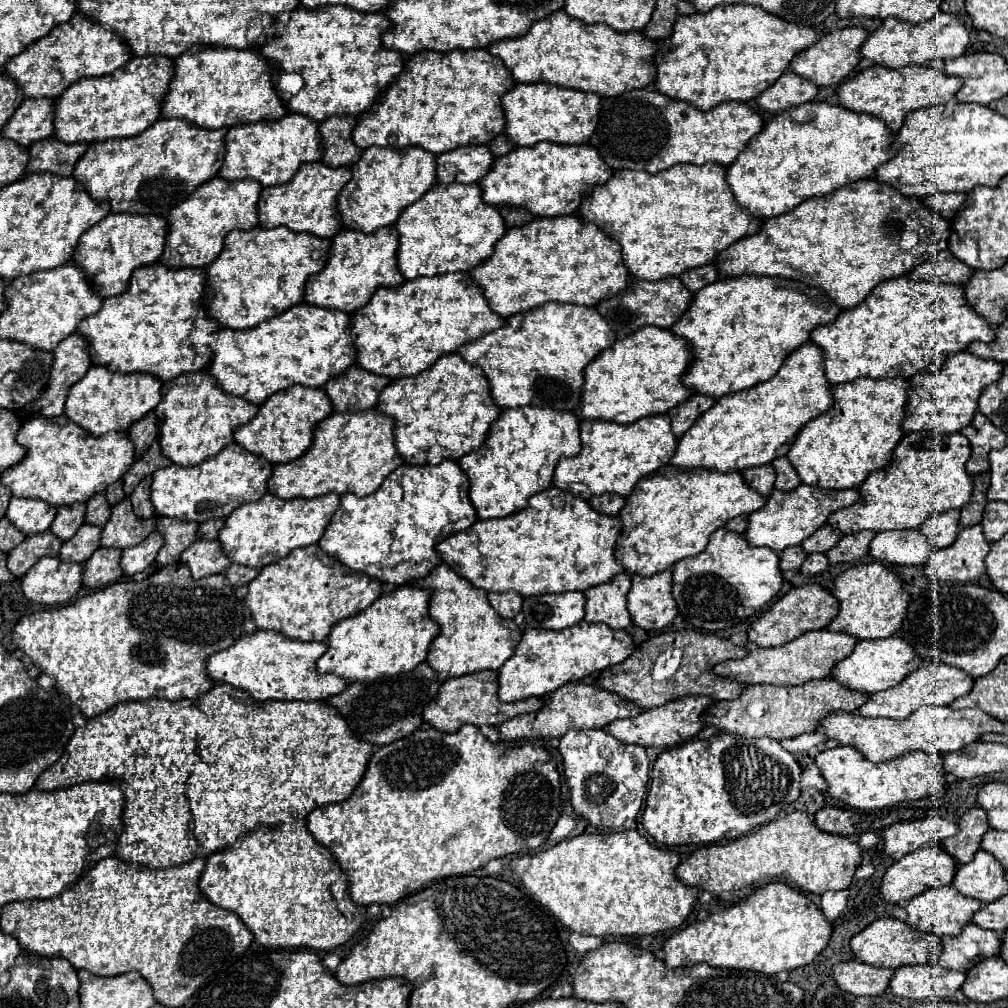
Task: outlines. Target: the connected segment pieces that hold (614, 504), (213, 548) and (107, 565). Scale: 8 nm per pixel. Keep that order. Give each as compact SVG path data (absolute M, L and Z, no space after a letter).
M600 494L600 496L592 496L590 498L590 506L596 512L608 514L608 516L616 516L624 506L624 498L618 496L618 494Z
M198 540L182 552L182 562L190 568L194 578L224 572L232 562L220 548L218 540Z
M98 548L92 558L84 562L84 586L102 588L110 582L118 582L124 576L120 558L120 548Z

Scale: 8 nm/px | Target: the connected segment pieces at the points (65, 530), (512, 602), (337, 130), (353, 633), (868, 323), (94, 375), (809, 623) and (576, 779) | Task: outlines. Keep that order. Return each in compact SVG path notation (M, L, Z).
M82 502L62 506L62 508L58 508L56 520L52 522L50 530L60 540L70 540L78 532L78 528L84 524L84 514L86 514L86 504L82 504Z
M488 592L488 600L492 608L504 618L514 618L522 610L524 598L518 592Z
M332 116L320 124L324 140L324 158L328 166L352 166L360 160L362 150L352 142L352 130L358 124L356 116Z
M398 586L362 612L340 620L328 636L328 650L318 660L318 672L336 674L348 682L364 682L416 668L416 664L426 660L430 644L440 632L428 612L430 596L432 592L420 586Z
M906 276L880 282L870 296L856 308L842 310L840 316L826 326L812 332L812 342L824 352L826 378L830 384L852 382L860 376L868 378L912 378L914 374L926 370L938 358L944 360L954 352L962 352L970 342L992 342L996 338L994 328L968 304L964 288L956 284L942 282L914 282Z
M94 364L86 372L86 376L70 388L64 414L72 422L76 422L78 426L82 426L84 430L96 436L102 436L106 432L128 430L136 420L140 420L140 416L148 414L158 406L158 402L162 400L160 388L162 388L162 382L152 374L112 372L108 368Z
M804 584L798 588L792 588L788 594L784 594L766 614L762 614L748 630L750 642L754 642L760 648L774 648L784 646L786 642L792 642L794 638L802 636L810 630L822 630L826 628L832 618L838 614L840 602L822 586L818 584Z
M586 730L564 734L558 750L564 758L564 774L570 786L572 806L576 814L580 814L584 820L588 820L588 824L600 830L618 830L626 820L636 818L648 786L648 756L642 746L626 744L604 730Z

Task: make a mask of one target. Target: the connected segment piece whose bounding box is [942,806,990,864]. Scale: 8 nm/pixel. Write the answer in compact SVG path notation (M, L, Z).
M976 806L976 808L970 808L962 820L958 822L960 826L960 832L956 836L950 836L948 840L942 842L942 846L956 858L960 860L962 864L972 860L974 854L980 850L980 842L982 842L982 836L988 832L988 816L986 812Z

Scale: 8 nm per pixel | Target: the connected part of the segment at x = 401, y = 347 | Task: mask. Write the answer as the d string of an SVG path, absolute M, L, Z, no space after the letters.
M468 272L456 274L440 274L432 278L414 278L406 280L398 288L380 288L374 292L370 302L352 314L352 342L358 350L358 366L370 370L380 376L388 376L392 380L402 376L416 376L422 370L430 368L440 356L458 352L460 346L474 342L488 332L506 324L502 316L498 316L486 302L482 288L468 278Z

